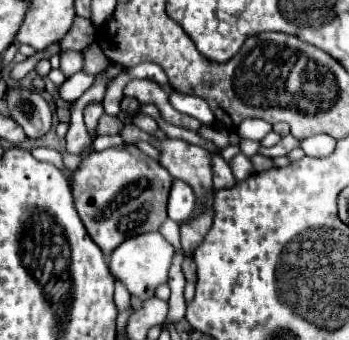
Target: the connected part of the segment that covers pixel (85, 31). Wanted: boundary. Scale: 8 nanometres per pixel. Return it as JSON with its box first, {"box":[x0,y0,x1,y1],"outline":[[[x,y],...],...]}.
{"box":[60,17,94,51],"outline":[[[76,17],[72,23],[72,29],[66,33],[66,37],[60,41],[60,49],[68,51],[68,49],[76,49],[76,51],[84,51],[88,47],[88,43],[94,41],[94,27],[88,19]]]}

